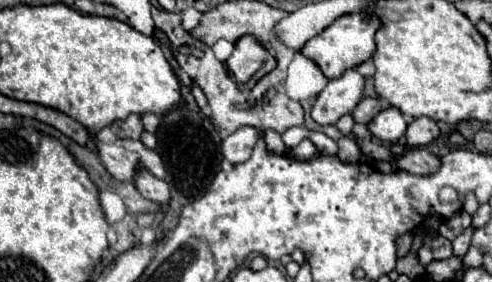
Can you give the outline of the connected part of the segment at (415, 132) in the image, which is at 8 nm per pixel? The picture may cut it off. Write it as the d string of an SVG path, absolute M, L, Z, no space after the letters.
M420 116L414 118L414 122L408 124L406 128L406 142L410 148L418 148L418 146L426 146L428 142L432 142L438 136L438 126L434 120Z

